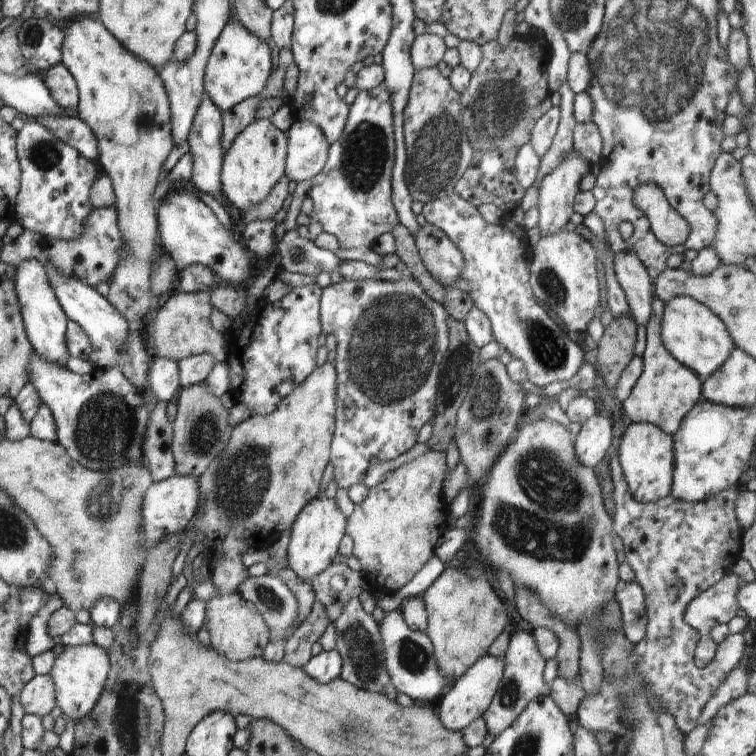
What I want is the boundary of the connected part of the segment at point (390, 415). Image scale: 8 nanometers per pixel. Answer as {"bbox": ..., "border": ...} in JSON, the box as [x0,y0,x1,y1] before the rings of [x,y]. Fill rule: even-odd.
{"bbox":[319,273,449,490],"border":[[[406,273],[396,281],[387,281],[382,279],[359,279],[359,280],[343,280],[337,278],[332,284],[324,287],[319,300],[319,315],[321,320],[321,332],[324,334],[334,334],[337,340],[335,369],[337,372],[336,385],[336,406],[335,406],[335,431],[332,435],[330,445],[330,461],[334,466],[334,480],[337,486],[348,490],[355,484],[363,482],[368,466],[375,462],[384,462],[384,460],[392,460],[400,454],[408,452],[415,444],[418,432],[424,424],[435,415],[436,391],[439,383],[440,367],[445,352],[449,345],[449,314],[441,303],[433,301],[428,293],[421,287],[421,284],[412,276]]]}

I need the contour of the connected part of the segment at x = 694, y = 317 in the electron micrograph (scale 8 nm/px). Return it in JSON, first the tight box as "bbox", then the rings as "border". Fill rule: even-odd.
{"bbox":[660,295,736,376],"border":[[[674,295],[664,303],[660,336],[668,352],[697,376],[715,373],[736,347],[723,320],[707,306],[686,295]]]}

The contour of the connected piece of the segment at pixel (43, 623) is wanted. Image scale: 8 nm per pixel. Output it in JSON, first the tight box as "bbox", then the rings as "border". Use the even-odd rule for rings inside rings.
{"bbox":[26,589,64,657],"border":[[[51,589],[48,598],[44,604],[38,609],[38,612],[32,616],[26,631],[26,652],[34,657],[47,650],[52,650],[55,643],[48,632],[48,619],[50,615],[60,607],[64,606],[62,597]]]}

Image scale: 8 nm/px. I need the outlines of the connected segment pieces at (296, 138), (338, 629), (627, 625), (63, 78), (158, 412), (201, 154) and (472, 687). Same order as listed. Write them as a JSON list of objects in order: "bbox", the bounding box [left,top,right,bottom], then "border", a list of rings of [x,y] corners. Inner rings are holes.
[{"bbox":[285,119,328,183],"border":[[[296,119],[288,130],[285,175],[297,183],[313,179],[323,169],[328,149],[320,128],[310,121]]]},{"bbox":[332,597,398,701],"border":[[[358,597],[350,599],[345,604],[345,607],[342,607],[338,618],[332,623],[334,624],[336,634],[335,649],[340,654],[342,661],[339,677],[358,688],[383,694],[394,701],[398,692],[385,671],[385,656],[381,643],[379,624],[376,623],[371,614],[366,613],[362,609]]]},{"bbox":[615,581,646,642],"border":[[[619,581],[615,588],[615,596],[621,610],[621,628],[630,642],[642,640],[646,632],[646,611],[644,610],[644,591],[634,582]],[[634,616],[636,616],[636,632],[634,632]]]},{"bbox":[44,62,79,116],"border":[[[62,62],[46,72],[44,82],[52,92],[52,98],[67,110],[68,116],[76,116],[79,105],[77,84]]]},{"bbox":[142,401,175,482],"border":[[[158,401],[148,412],[149,421],[142,444],[142,459],[150,471],[153,482],[166,480],[175,474],[175,460],[171,449],[172,423],[166,416],[167,402]]]},{"bbox":[187,96,225,196],"border":[[[204,96],[198,105],[193,125],[187,138],[190,153],[193,160],[193,171],[190,183],[198,191],[202,191],[215,196],[222,196],[221,192],[221,166],[225,152],[221,147],[222,122],[221,110],[208,98]]]},{"bbox":[436,652,505,731],"border":[[[489,652],[480,657],[468,670],[446,690],[436,705],[441,723],[451,731],[461,731],[476,717],[482,717],[490,706],[496,689],[499,687],[505,669],[503,656],[497,657]]]}]

